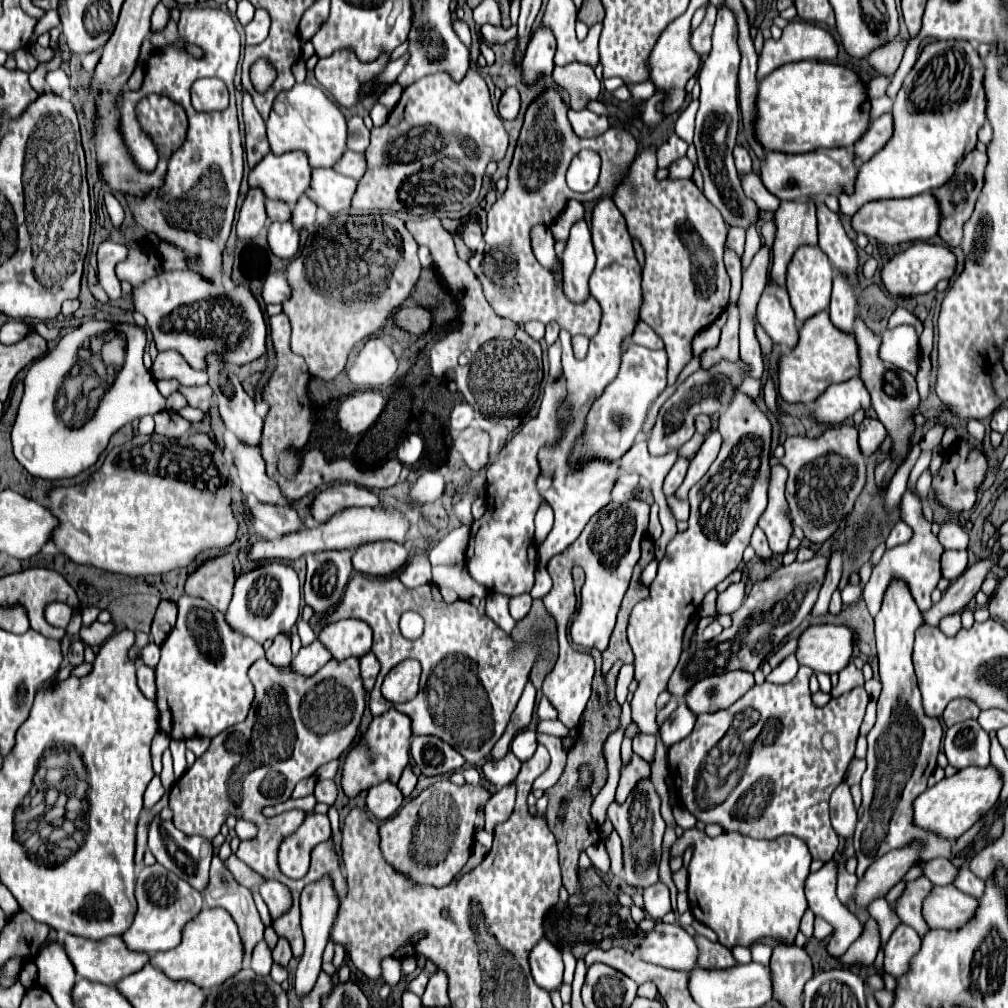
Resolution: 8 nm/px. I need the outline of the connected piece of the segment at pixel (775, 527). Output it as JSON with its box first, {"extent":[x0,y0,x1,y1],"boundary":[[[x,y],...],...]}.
{"extent":[758,464,792,554],"boundary":[[[782,464],[772,466],[768,508],[758,522],[758,526],[768,536],[768,542],[770,542],[770,548],[774,554],[784,554],[788,550],[788,540],[792,536],[792,520],[790,520],[786,498],[784,498],[786,480],[788,480],[786,468]]]}

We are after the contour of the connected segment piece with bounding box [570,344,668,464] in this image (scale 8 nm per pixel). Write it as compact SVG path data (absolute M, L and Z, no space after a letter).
M638 344L628 346L618 376L604 388L602 396L596 398L596 402L592 404L592 410L586 418L586 430L580 438L576 452L570 456L572 464L592 456L618 462L624 452L632 448L638 432L642 430L648 408L666 388L666 362L668 358L664 350L648 350Z

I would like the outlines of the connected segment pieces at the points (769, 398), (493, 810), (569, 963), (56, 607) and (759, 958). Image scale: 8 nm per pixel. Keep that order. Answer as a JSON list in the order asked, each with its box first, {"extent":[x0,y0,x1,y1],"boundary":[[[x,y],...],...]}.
[{"extent":[764,378,776,412],"boundary":[[[768,378],[768,382],[766,382],[766,386],[764,386],[764,400],[766,400],[766,404],[768,404],[768,408],[772,410],[772,412],[776,412],[776,384],[774,384],[774,380],[772,378]]]},{"extent":[484,784,516,832],"boundary":[[[516,784],[500,788],[492,796],[492,802],[488,802],[488,806],[486,806],[486,826],[484,828],[488,832],[494,832],[494,828],[498,824],[506,822],[512,816],[514,804],[516,804]]]},{"extent":[564,952,576,984],"boundary":[[[564,952],[564,982],[566,984],[572,984],[574,968],[576,968],[576,956],[572,956],[572,952]]]},{"extent":[46,604,72,628],"boundary":[[[48,604],[46,606],[46,620],[52,624],[52,626],[58,626],[58,628],[66,628],[72,620],[72,608],[66,606],[66,604]]]},{"extent":[752,944,772,964],"boundary":[[[758,944],[758,946],[752,948],[752,960],[754,960],[754,962],[768,964],[770,954],[772,954],[772,948],[770,948],[770,946],[764,946],[764,944]]]}]

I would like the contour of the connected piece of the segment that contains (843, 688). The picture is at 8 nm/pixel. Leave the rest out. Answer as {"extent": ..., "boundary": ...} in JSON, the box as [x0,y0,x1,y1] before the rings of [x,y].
{"extent":[832,664,864,696],"boundary":[[[850,664],[840,672],[840,682],[836,688],[832,688],[832,696],[850,692],[856,686],[864,686],[864,676],[862,676],[862,670],[858,670],[854,664]]]}

